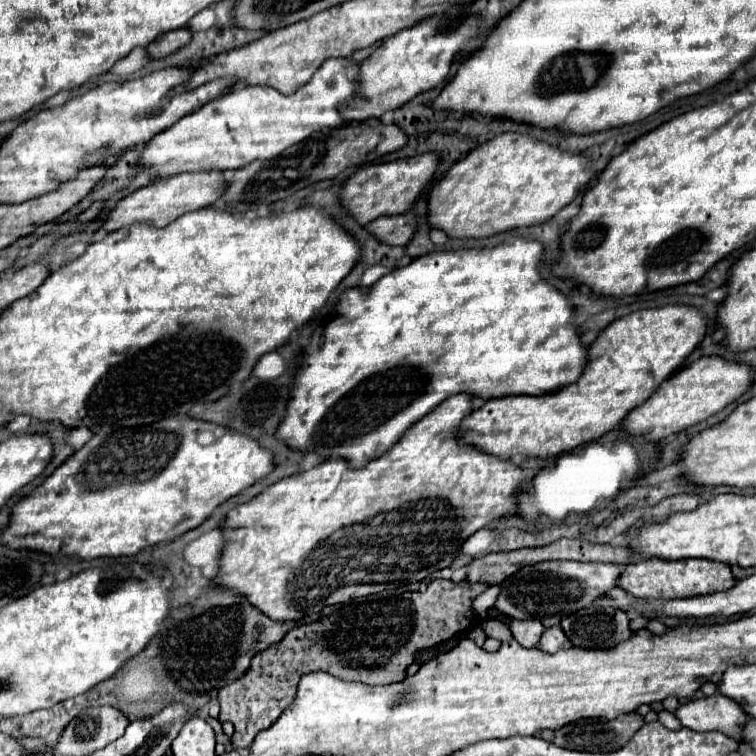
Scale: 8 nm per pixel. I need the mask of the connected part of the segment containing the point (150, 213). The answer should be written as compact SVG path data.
M210 171L210 173L182 173L170 179L162 179L160 183L152 183L150 187L142 187L126 197L122 197L114 209L106 215L102 229L104 231L118 231L124 227L130 227L134 223L150 223L152 227L166 227L168 223L172 223L174 219L178 219L184 213L190 211L198 211L204 209L212 203L216 203L224 189L224 175L222 171Z

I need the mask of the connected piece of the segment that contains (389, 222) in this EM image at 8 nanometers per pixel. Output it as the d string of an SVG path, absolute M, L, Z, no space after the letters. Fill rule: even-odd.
M394 215L394 217L380 217L366 225L366 231L372 233L384 245L406 245L414 235L416 217L410 215Z

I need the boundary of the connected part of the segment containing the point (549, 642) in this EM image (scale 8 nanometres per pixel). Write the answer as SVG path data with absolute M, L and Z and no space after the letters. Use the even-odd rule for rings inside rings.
M556 625L556 627L550 627L550 629L544 631L538 647L540 647L542 651L546 651L546 653L556 653L556 651L560 651L560 649L570 649L572 643L566 639L564 631Z

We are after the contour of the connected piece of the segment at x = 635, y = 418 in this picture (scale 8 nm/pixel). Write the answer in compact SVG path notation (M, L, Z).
M700 357L694 363L676 371L658 391L622 421L622 429L628 435L642 435L646 441L660 441L672 433L678 433L690 425L696 425L714 413L722 411L728 403L736 401L752 383L754 369L742 363L730 363L720 357Z

